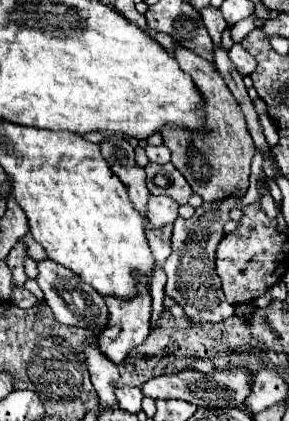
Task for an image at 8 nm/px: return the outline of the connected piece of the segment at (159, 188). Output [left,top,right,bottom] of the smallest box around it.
[145,163,193,205]

